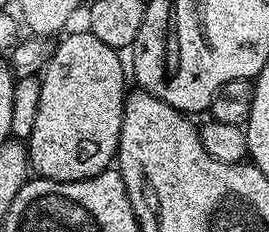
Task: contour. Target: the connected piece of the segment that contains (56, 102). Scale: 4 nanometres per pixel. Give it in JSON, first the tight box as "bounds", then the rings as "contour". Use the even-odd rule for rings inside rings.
{"bounds":[25,30,125,182],"contour":[[[90,30],[75,32],[72,36],[64,35],[63,41],[55,44],[55,53],[49,58],[46,68],[41,73],[41,106],[37,106],[37,122],[33,125],[33,134],[25,141],[27,149],[27,158],[29,168],[36,177],[44,180],[56,180],[57,182],[73,182],[74,180],[88,180],[93,178],[99,172],[106,172],[112,167],[119,150],[119,139],[121,138],[121,122],[123,121],[123,101],[125,91],[123,92],[123,68],[125,72],[125,60],[123,60],[116,49],[105,46],[101,38],[97,38]]]}

